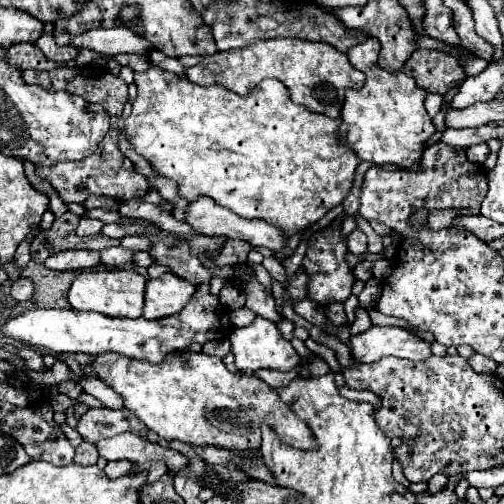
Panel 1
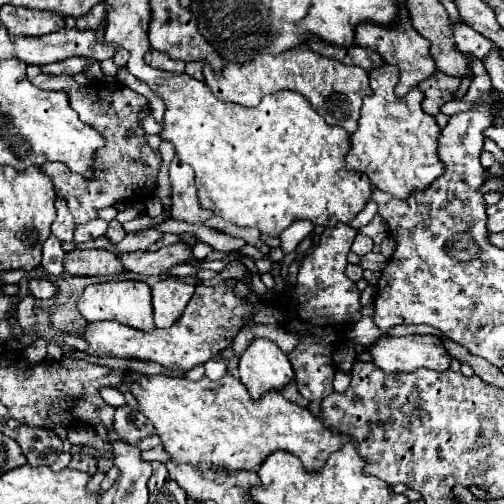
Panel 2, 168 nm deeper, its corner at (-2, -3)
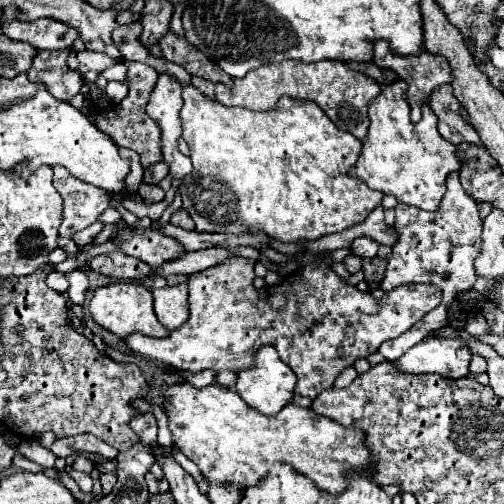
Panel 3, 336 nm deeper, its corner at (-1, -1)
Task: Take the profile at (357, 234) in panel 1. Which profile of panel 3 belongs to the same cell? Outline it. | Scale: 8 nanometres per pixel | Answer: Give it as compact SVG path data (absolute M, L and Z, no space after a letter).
M358 237L358 239L350 245L352 253L354 253L354 255L360 255L360 257L376 257L378 247L380 247L380 245L378 245L376 241L372 241L370 237Z

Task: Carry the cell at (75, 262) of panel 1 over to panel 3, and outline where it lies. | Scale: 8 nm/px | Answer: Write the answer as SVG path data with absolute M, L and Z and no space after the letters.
M122 251L98 255L98 257L88 261L88 267L94 273L102 273L102 275L108 275L108 277L114 277L114 279L120 279L120 281L124 281L124 279L130 279L130 281L144 279L152 273L150 265L146 265L144 261L140 261L136 257L128 257Z

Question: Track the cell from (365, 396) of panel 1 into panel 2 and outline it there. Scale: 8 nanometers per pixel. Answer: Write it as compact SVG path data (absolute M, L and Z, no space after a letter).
M337 371L337 373L335 373L333 385L335 385L335 391L337 391L337 393L345 391L345 389L349 387L349 383L351 383L351 373L347 373L347 371Z

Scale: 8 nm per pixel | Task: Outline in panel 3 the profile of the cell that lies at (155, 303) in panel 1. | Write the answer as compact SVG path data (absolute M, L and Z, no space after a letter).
M172 285L162 289L152 289L154 311L158 321L168 329L178 329L188 319L188 285Z

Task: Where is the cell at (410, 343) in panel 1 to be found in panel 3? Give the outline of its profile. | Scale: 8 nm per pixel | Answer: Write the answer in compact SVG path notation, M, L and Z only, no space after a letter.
M426 337L392 363L404 373L438 373L448 379L460 379L468 375L470 357L472 353L462 341Z

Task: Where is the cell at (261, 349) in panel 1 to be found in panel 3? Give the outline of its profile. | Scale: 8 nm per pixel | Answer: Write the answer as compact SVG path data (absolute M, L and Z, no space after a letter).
M262 345L256 351L254 365L250 369L244 369L238 373L236 391L248 407L252 407L264 415L276 415L284 405L288 405L292 401L294 385L296 385L296 375L284 361L280 361L278 351L272 345Z

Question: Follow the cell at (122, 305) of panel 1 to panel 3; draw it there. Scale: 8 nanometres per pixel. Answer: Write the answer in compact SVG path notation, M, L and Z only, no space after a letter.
M112 283L106 287L94 289L88 309L90 309L90 317L100 327L112 331L118 337L126 337L130 333L142 333L142 335L150 335L150 337L168 335L168 329L164 329L160 325L154 309L152 309L152 293L144 285L138 285L138 283Z

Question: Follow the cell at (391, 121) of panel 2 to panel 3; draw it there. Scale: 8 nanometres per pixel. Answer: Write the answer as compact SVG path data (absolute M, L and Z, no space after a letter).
M396 79L388 85L384 85L380 95L370 101L368 119L370 119L368 135L362 141L360 157L358 157L356 165L350 169L350 175L360 177L362 181L366 181L376 191L394 195L404 205L414 205L414 207L420 207L420 209L426 209L426 211L436 211L442 195L446 193L446 177L452 171L460 169L460 161L454 155L456 147L440 137L440 133L436 129L438 121L436 121L432 109L428 105L424 105L422 107L422 119L418 123L412 123L410 121L410 105L406 101L406 85L404 85L404 81Z

